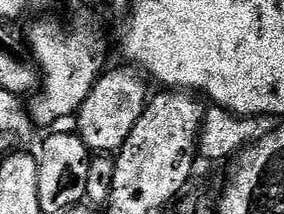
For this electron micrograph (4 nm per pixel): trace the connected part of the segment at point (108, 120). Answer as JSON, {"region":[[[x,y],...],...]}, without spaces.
{"region":[[[135,69],[111,70],[101,74],[74,118],[75,133],[79,134],[89,150],[100,156],[115,155],[124,147],[126,140],[130,140],[130,132],[134,132],[134,124],[138,124],[138,116],[142,116],[150,101],[150,93],[144,87],[145,79]]]}

